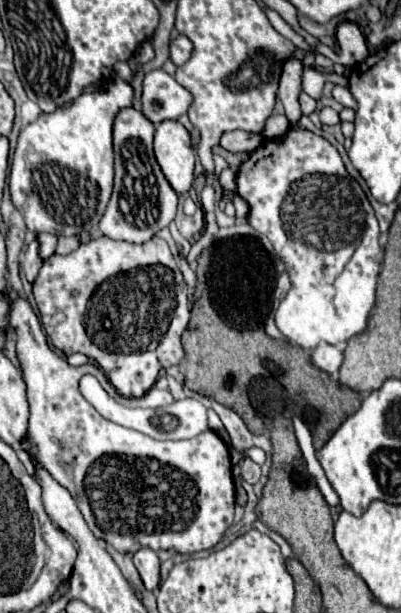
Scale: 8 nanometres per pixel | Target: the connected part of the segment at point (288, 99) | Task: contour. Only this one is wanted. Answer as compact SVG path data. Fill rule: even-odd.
M287 58L287 62L283 62L283 72L279 78L279 100L283 102L285 114L289 124L297 124L301 118L301 108L299 108L299 92L301 92L301 72L303 72L303 64L297 58Z

